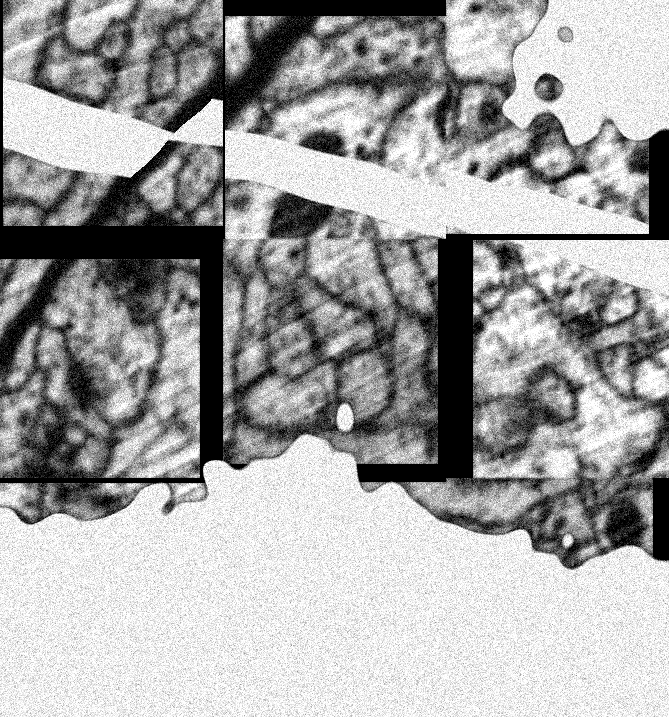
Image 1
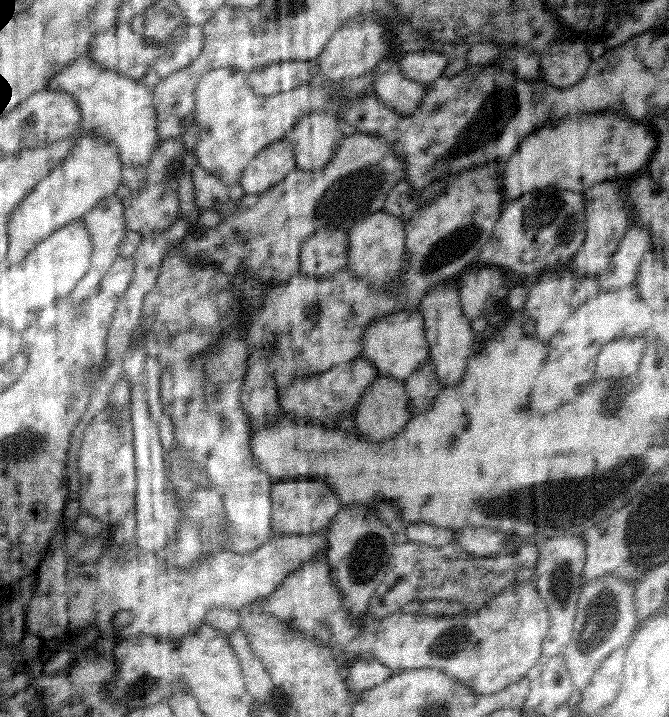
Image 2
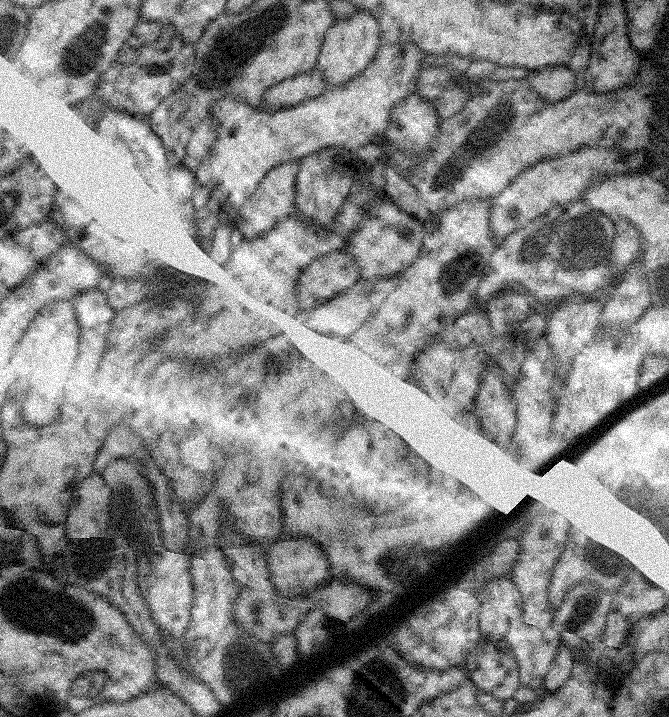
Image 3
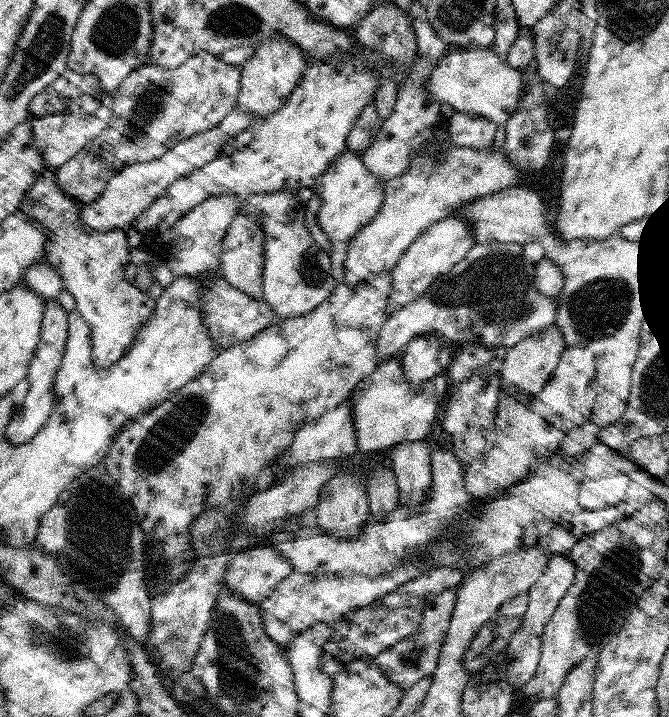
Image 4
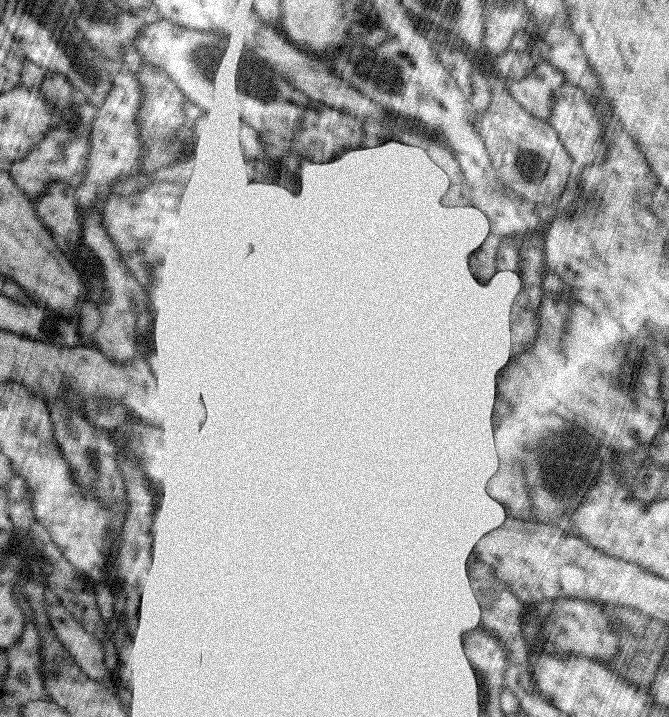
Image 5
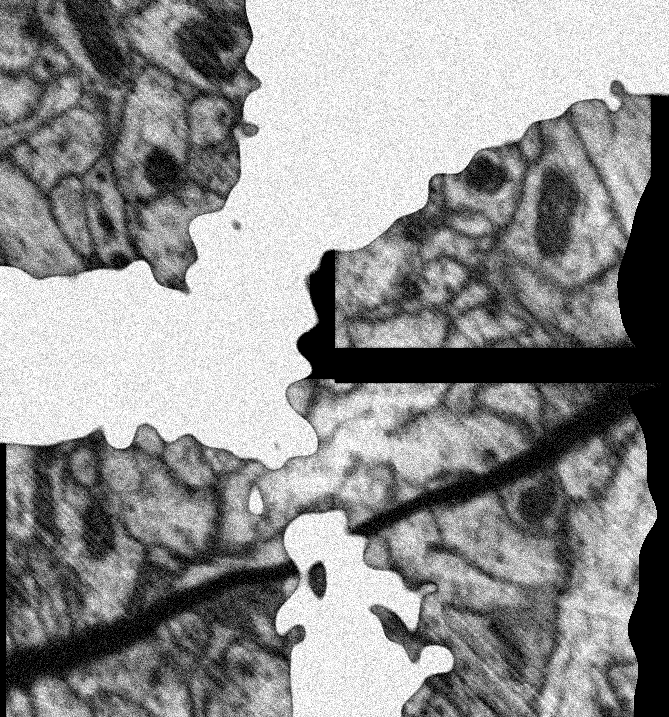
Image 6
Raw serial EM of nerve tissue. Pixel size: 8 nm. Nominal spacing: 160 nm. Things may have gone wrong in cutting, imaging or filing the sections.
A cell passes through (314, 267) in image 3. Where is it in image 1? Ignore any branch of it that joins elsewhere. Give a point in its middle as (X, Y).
(280, 259)

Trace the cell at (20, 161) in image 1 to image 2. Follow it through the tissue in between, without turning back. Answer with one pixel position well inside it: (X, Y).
(113, 108)

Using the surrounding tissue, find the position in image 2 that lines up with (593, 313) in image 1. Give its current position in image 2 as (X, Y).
(587, 342)

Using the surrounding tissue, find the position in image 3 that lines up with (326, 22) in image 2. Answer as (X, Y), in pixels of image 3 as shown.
(320, 35)

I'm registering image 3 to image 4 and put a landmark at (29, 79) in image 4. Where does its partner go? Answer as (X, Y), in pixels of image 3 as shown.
(109, 26)

